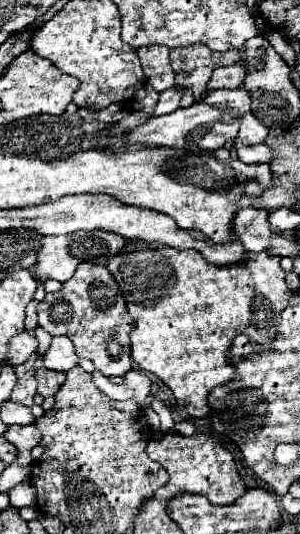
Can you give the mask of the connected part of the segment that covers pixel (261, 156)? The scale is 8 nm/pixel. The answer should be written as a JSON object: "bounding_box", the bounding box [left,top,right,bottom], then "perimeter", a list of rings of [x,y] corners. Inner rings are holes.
{"bounding_box":[235,138,273,164],"perimeter":[[[235,138],[235,148],[237,148],[237,154],[239,154],[239,160],[247,162],[247,164],[253,164],[253,162],[271,162],[273,158],[273,150],[265,144],[259,144],[259,146],[243,146],[239,142],[239,138]]]}

